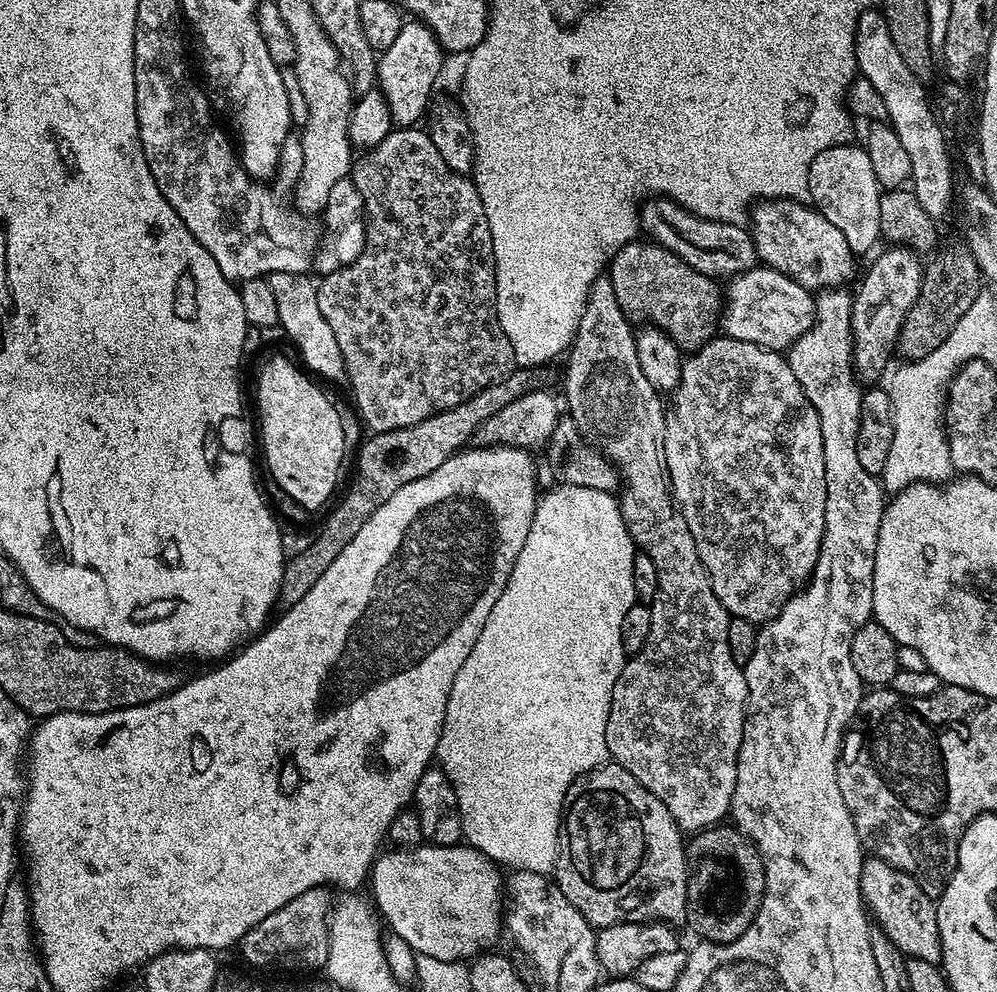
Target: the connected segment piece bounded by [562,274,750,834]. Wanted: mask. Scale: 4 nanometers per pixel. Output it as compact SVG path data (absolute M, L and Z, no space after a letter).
M601 274L587 294L584 313L576 326L576 339L571 341L567 356L568 373L562 376L567 415L575 431L589 436L587 439L619 469L624 497L621 495L618 503L624 525L637 549L654 562L660 582L658 599L651 605L650 638L644 649L625 663L612 695L608 754L615 763L634 774L654 798L663 802L681 832L699 834L719 825L723 821L720 819L732 811L738 778L736 764L744 741L744 725L750 715L748 687L743 667L734 662L734 654L730 654L729 614L718 594L714 594L712 579L698 554L694 534L690 534L690 526L672 494L666 466L666 404L660 401L663 400L661 393L646 382L642 366L638 366L633 325L624 315L622 306L618 306L607 275Z

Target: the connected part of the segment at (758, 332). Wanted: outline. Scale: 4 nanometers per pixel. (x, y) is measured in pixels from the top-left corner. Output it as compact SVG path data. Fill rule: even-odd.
M757 266L748 271L744 271L738 275L733 275L729 279L729 282L730 284L728 286L726 284L724 288L724 305L723 308L721 309L720 328L721 331L725 335L731 337L732 340L748 341L751 344L768 348L772 351L784 352L787 351L789 348L791 348L792 345L796 343L797 339L799 339L799 337L808 332L809 329L811 329L815 324L816 302L813 293L809 289L802 287L800 283L794 282L791 278L782 274L780 271L776 271L773 268L767 266Z

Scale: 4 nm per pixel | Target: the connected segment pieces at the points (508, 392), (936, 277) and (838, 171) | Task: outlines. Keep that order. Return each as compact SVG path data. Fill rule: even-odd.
M516 366L507 376L466 398L466 402L458 402L458 406L450 410L434 414L422 422L414 422L414 426L402 426L398 430L369 435L369 440L361 446L360 453L356 456L356 473L353 474L344 497L343 492L339 497L340 505L325 518L324 529L316 537L313 535L307 546L285 563L279 603L291 606L306 598L310 586L314 586L314 582L318 582L318 578L326 574L326 566L330 566L330 562L334 562L334 558L338 558L338 554L342 554L342 550L350 546L354 534L362 530L366 518L370 518L370 514L374 514L378 506L390 502L390 498L398 494L402 486L418 478L426 478L426 474L438 470L438 466L442 466L442 462L463 449L481 425L498 413L498 410L532 391L551 389L555 380L557 383L558 372L556 376L552 366Z
M958 242L942 251L938 258L925 265L921 292L907 312L907 316L896 337L896 343L903 359L920 360L934 352L948 338L955 324L965 311L972 306L980 293L978 280L981 272L965 242Z
M856 142L835 144L822 150L814 158L808 171L808 196L811 203L846 238L853 253L868 252L875 246L880 234L880 193L882 187L875 177L870 154L864 146Z

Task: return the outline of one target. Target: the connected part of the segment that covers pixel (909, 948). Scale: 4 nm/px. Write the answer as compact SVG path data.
M868 858L862 866L860 893L875 923L876 920L880 923L877 924L879 931L885 932L890 942L894 942L894 946L898 946L905 957L922 959L934 965L941 963L944 950L938 930L937 905L933 897L920 889L913 876L887 864L885 860Z

